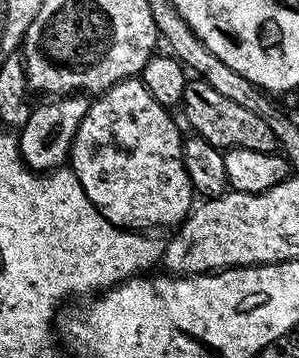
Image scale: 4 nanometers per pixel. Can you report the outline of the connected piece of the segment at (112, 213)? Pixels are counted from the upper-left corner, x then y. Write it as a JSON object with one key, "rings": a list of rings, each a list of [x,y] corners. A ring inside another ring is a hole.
{"rings":[[[130,79],[115,83],[104,95],[98,96],[90,104],[83,123],[79,123],[68,164],[79,183],[83,183],[87,199],[95,203],[112,225],[134,231],[165,231],[161,229],[180,225],[194,208],[193,184],[181,158],[183,133],[177,130],[169,115],[170,110],[152,98],[140,79]]]}

